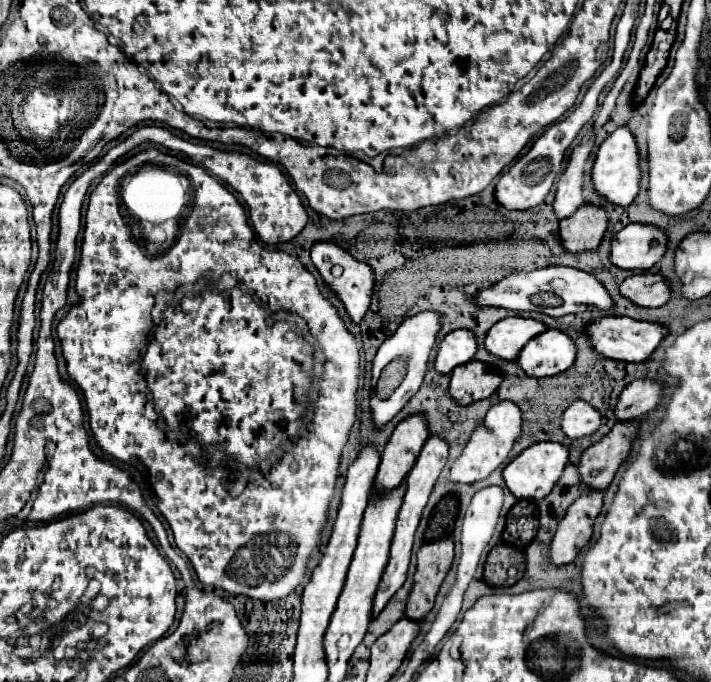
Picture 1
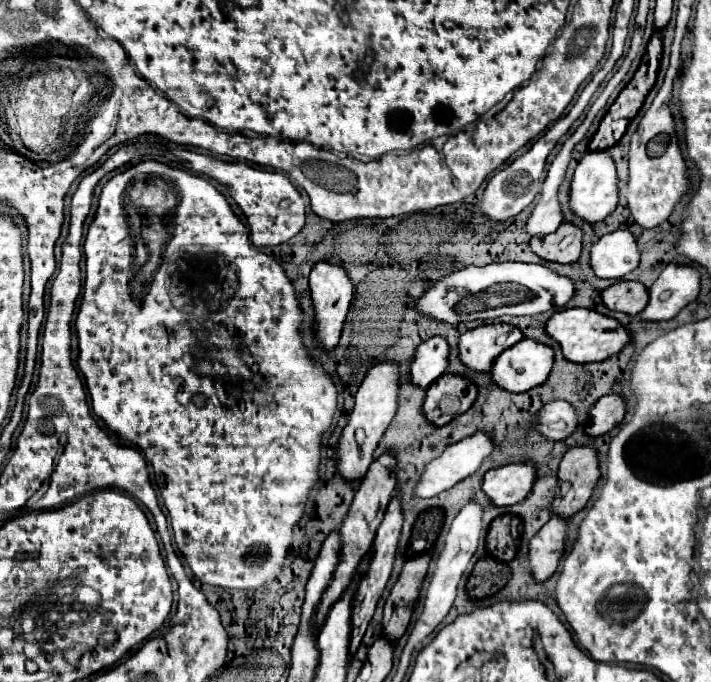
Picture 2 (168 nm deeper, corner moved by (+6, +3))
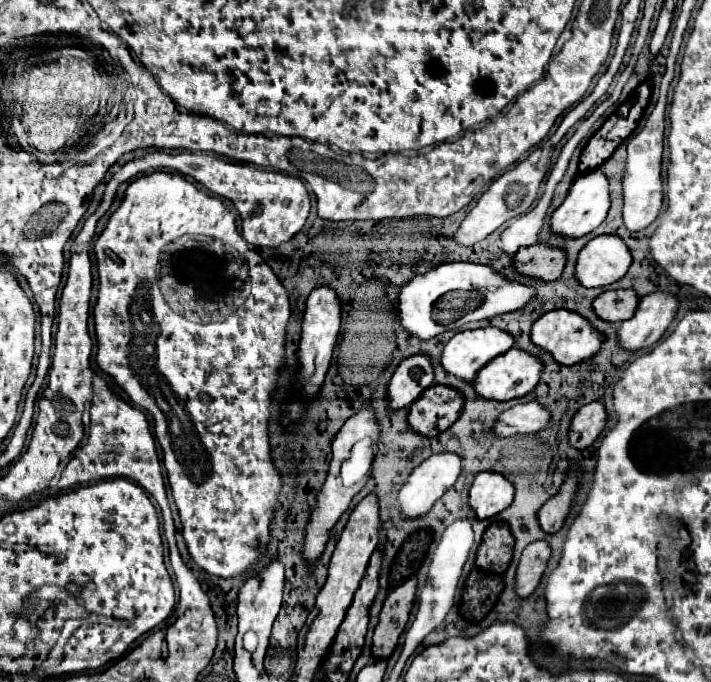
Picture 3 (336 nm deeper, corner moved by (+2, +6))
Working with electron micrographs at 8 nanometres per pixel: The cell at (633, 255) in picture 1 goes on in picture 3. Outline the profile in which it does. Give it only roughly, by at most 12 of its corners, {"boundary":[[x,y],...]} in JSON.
{"boundary":[[617,235],[591,239],[575,279],[591,289],[619,281],[631,265]]}

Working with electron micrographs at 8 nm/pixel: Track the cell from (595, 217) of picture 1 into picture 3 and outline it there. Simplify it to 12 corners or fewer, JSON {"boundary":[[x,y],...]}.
{"boundary":[[547,245],[519,249],[517,273],[549,283],[561,277],[565,253]]}

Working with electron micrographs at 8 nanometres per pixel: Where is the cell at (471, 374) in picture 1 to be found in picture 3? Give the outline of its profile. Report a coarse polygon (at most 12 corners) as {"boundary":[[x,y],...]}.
{"boundary":[[431,385],[409,407],[409,427],[427,437],[463,409],[459,391]]}

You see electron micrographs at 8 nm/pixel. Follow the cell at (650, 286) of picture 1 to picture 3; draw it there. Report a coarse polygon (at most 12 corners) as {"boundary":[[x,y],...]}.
{"boundary":[[631,289],[605,291],[593,311],[607,323],[633,317],[639,297]]}

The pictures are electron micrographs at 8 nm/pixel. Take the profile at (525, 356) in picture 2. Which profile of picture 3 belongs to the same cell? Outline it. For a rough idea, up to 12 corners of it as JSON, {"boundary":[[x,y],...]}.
{"boundary":[[513,347],[479,369],[483,399],[531,393],[543,365]]}

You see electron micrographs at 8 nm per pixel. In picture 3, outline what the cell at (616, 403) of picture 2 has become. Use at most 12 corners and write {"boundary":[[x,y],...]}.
{"boundary":[[601,401],[581,407],[569,425],[571,447],[587,449],[603,431]]}

